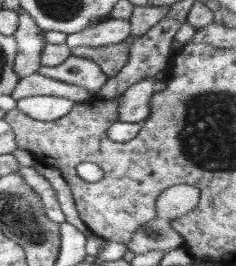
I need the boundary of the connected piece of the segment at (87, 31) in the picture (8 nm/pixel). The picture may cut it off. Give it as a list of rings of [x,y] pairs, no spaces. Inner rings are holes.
[[[109,18],[96,25],[88,25],[80,32],[67,35],[65,44],[70,50],[76,46],[108,46],[126,40],[131,32],[129,21]]]

